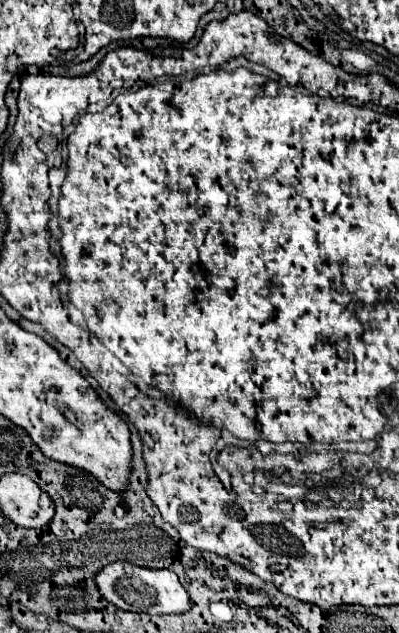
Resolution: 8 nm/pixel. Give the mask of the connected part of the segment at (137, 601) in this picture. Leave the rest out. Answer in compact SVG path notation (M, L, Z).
M115 561L105 565L93 575L93 581L103 599L113 603L123 611L133 613L149 613L149 615L169 615L169 613L185 613L189 609L189 595L179 583L177 575L169 569L147 569L139 565L131 565L125 561Z

